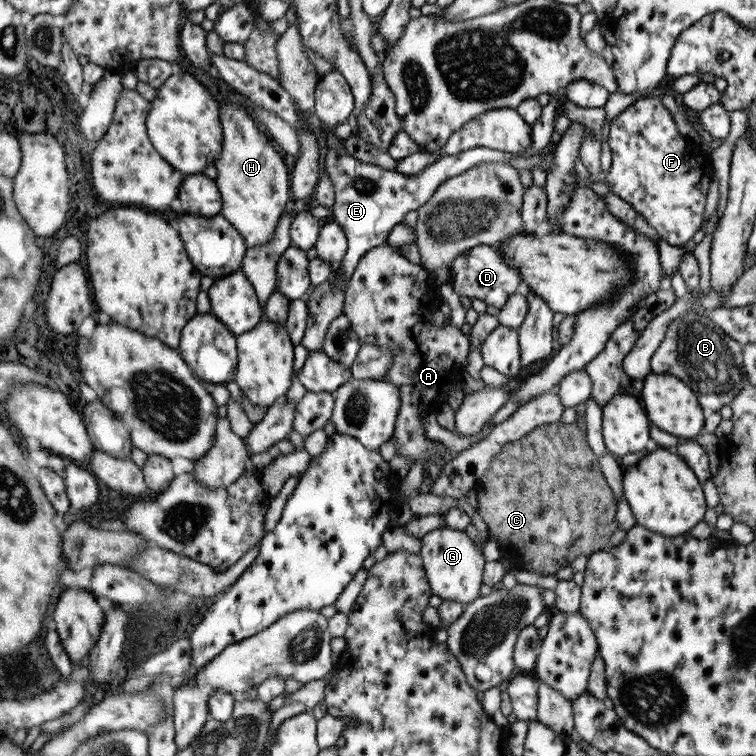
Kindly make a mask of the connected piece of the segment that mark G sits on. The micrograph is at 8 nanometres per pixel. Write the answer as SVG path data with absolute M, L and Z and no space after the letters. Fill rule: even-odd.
M447 527L429 530L421 539L421 549L418 555L421 558L424 573L432 594L442 600L460 602L467 606L479 595L479 586L482 582L482 568L484 558L475 548L475 544L467 538L467 534Z

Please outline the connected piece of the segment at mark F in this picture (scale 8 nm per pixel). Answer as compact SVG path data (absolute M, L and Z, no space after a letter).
M645 96L631 103L610 120L608 131L607 144L611 152L611 164L605 179L611 188L610 192L630 204L667 244L677 247L690 244L693 233L702 228L705 194L712 176L709 155L701 150L701 145L683 140L676 130L671 114L657 97Z

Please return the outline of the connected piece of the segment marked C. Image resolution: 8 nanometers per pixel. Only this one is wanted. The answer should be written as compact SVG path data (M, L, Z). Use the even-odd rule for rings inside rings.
M557 421L556 423L536 426L521 438L515 439L510 443L505 443L501 447L501 450L494 454L488 471L484 474L483 478L477 482L475 487L477 495L476 512L481 516L483 523L487 525L488 537L496 542L501 552L501 560L509 562L514 570L529 570L529 572L535 572L543 576L554 574L558 568L570 566L575 558L579 556L589 557L591 554L608 547L609 537L618 528L615 521L616 498L612 495L602 476L602 471L597 461L598 456L593 454L585 437L586 433L579 431L575 423L565 424Z

